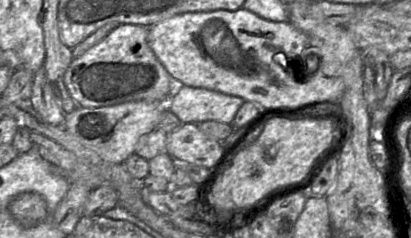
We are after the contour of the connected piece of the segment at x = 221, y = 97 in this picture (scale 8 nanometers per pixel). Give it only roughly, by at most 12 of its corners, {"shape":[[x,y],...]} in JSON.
{"shape":[[175,83],[166,100],[183,124],[232,124],[238,96]]}

